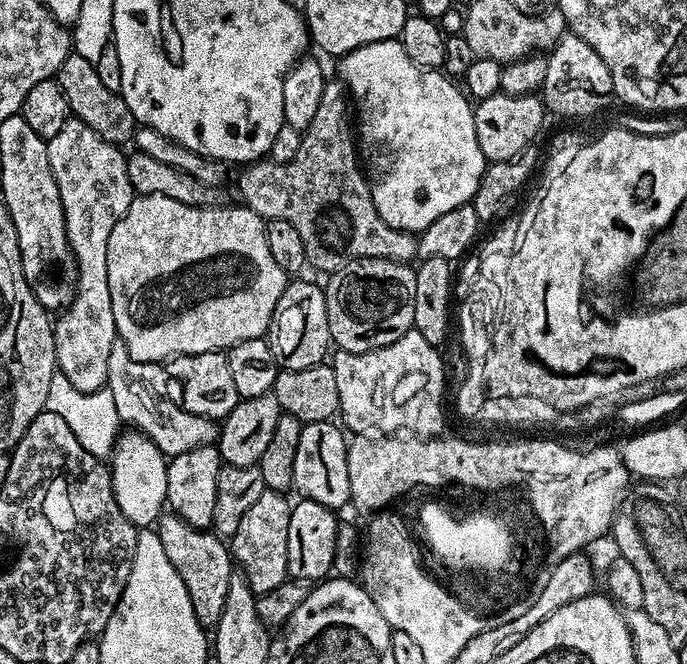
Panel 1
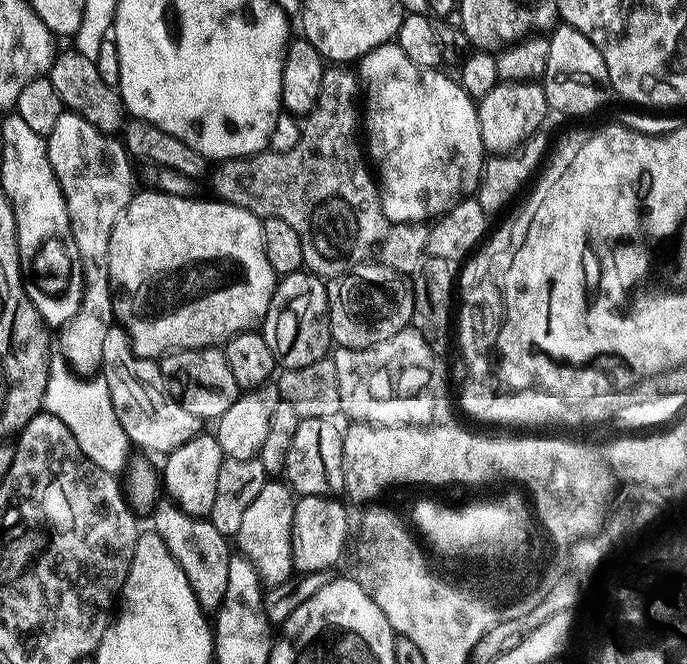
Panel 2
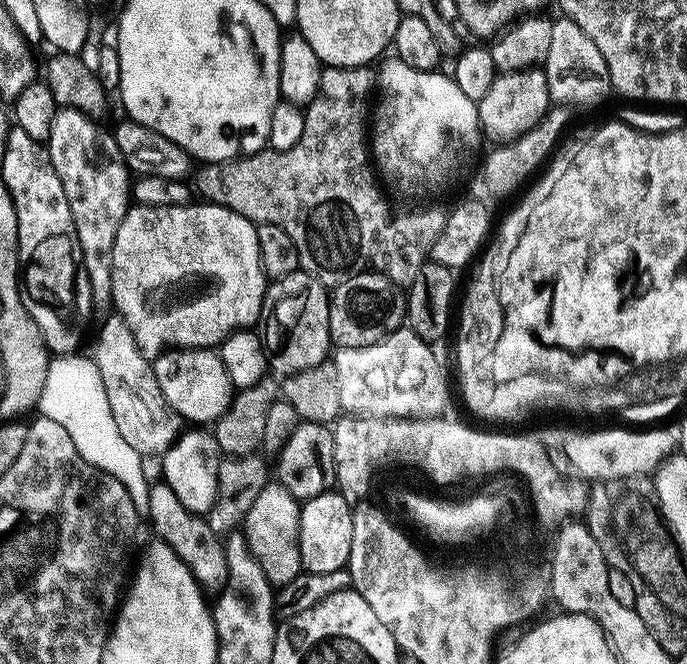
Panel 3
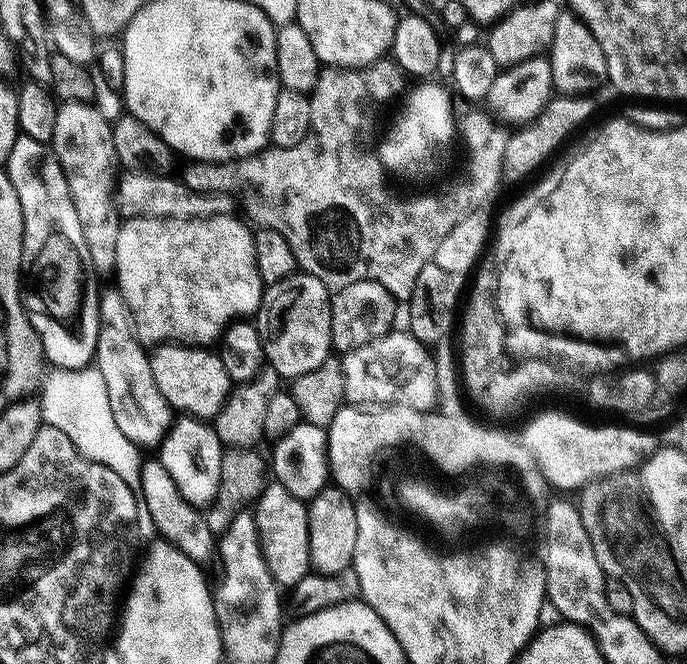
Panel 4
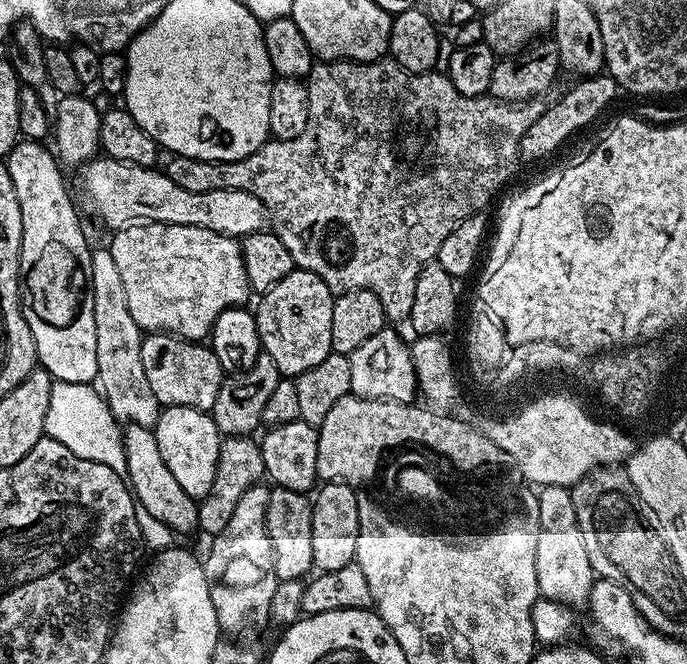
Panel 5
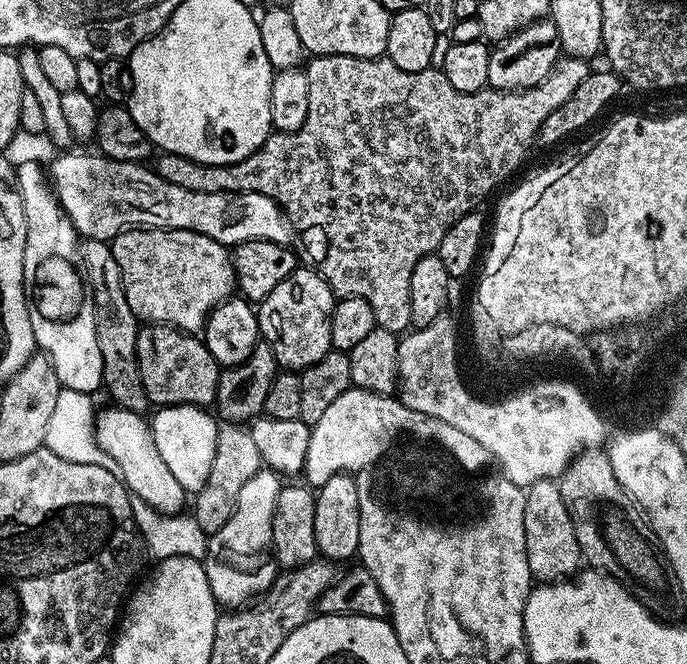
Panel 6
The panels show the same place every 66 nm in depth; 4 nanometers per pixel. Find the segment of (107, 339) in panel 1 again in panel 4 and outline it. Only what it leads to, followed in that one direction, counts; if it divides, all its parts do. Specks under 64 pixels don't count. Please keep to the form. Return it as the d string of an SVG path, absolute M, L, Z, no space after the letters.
M63 101L57 107L56 117L54 118L54 134L52 135L51 149L53 154L58 158L58 162L64 171L66 182L70 186L70 194L74 202L74 210L78 210L78 222L82 222L82 238L86 238L86 250L90 250L90 258L92 259L92 267L96 269L97 273L104 274L104 272L111 273L116 267L116 251L118 250L118 234L120 233L121 219L119 213L116 211L114 201L114 175L112 176L112 168L117 167L116 155L114 154L114 142L112 138L112 126L109 117L104 117L98 109L95 108L95 103L89 102L83 104L82 102Z

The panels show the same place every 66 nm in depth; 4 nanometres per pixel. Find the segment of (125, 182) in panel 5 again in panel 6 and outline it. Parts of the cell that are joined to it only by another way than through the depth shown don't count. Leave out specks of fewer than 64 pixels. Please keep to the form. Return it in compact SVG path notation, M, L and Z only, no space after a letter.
M68 150L50 164L50 187L62 210L68 215L70 222L76 227L81 237L89 240L116 239L121 232L133 227L146 228L181 228L198 234L206 234L206 238L214 238L214 242L225 246L235 246L251 240L269 240L282 245L289 243L290 225L276 201L257 192L219 192L206 194L198 190L182 190L182 186L174 186L174 182L166 182L151 167L137 162L131 164L125 160L112 160L109 156L101 156L88 152Z

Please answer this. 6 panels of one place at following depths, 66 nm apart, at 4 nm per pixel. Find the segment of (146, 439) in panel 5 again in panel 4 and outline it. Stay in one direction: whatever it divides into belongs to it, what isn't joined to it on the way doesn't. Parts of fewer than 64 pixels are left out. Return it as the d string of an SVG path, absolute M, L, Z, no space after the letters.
M158 458L145 459L141 463L138 490L141 501L161 539L170 542L199 564L205 563L204 560L208 559L211 554L213 557L216 548L215 533L206 526L203 513L182 498L177 486L174 485L174 480L170 478L170 474L166 473L166 468L162 466Z

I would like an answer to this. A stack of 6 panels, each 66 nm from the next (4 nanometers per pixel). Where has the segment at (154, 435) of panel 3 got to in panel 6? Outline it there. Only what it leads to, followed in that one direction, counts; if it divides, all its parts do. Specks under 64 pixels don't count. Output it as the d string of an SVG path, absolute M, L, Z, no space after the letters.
M80 240L80 260L84 264L84 275L92 287L94 298L94 322L98 350L102 350L102 370L104 371L103 387L112 395L111 403L126 410L147 413L150 401L142 386L142 378L136 369L136 334L138 321L122 286L122 274L118 262L112 253L111 243L107 240Z

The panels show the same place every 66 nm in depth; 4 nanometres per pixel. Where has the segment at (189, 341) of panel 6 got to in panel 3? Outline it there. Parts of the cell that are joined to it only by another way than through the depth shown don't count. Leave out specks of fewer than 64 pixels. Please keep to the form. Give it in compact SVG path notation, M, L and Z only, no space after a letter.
M211 348L165 350L151 361L151 366L168 405L185 421L193 420L196 423L193 425L211 425L232 405L234 389L219 351Z

